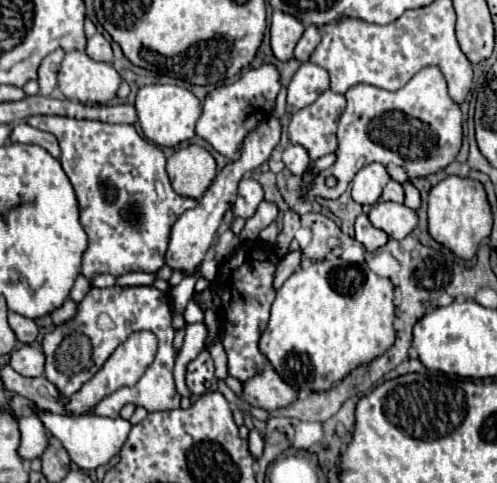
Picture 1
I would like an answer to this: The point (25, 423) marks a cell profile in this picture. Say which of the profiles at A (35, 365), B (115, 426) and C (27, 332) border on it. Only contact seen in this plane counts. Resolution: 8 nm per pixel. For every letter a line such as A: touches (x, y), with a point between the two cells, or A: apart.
A: apart
B: touches (43, 424)
C: apart

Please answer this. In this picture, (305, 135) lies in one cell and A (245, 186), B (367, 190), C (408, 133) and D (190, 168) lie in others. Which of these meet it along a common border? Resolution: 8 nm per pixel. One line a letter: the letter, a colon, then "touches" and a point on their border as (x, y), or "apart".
A: apart
B: apart
C: touches (338, 122)
D: apart

